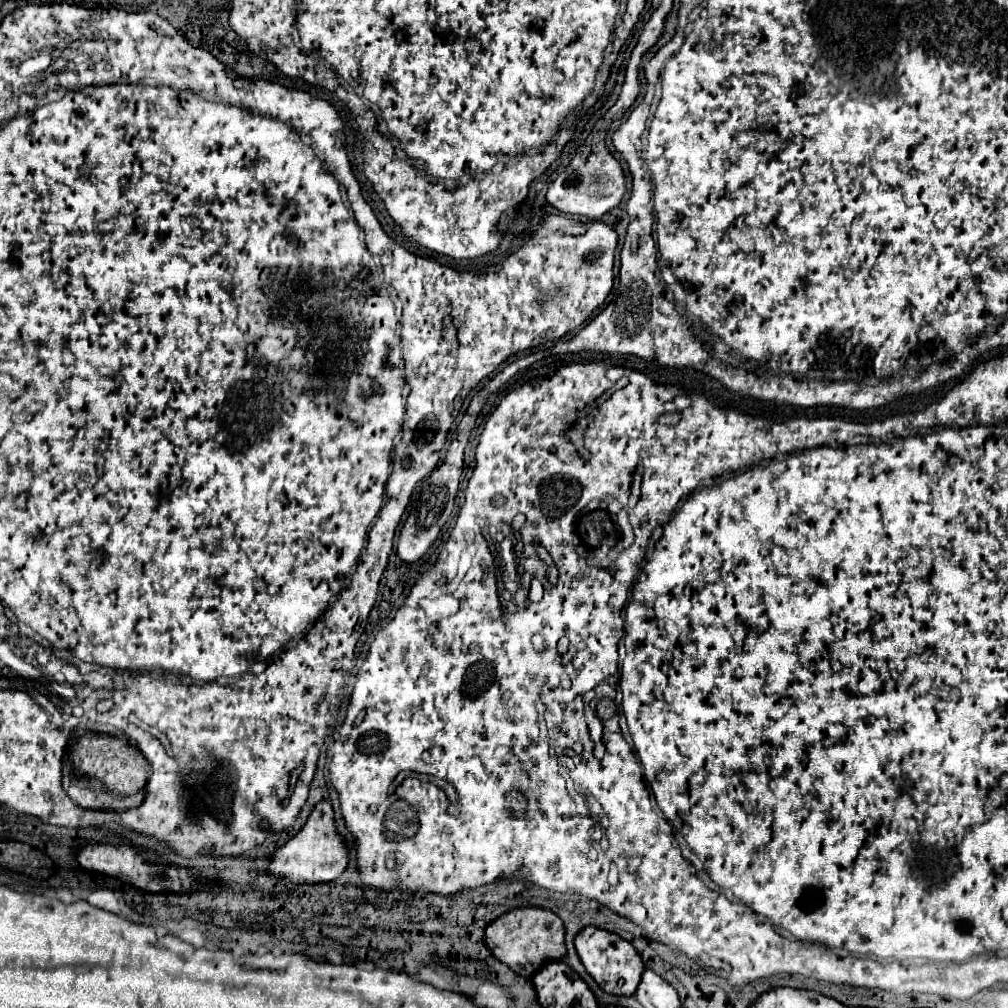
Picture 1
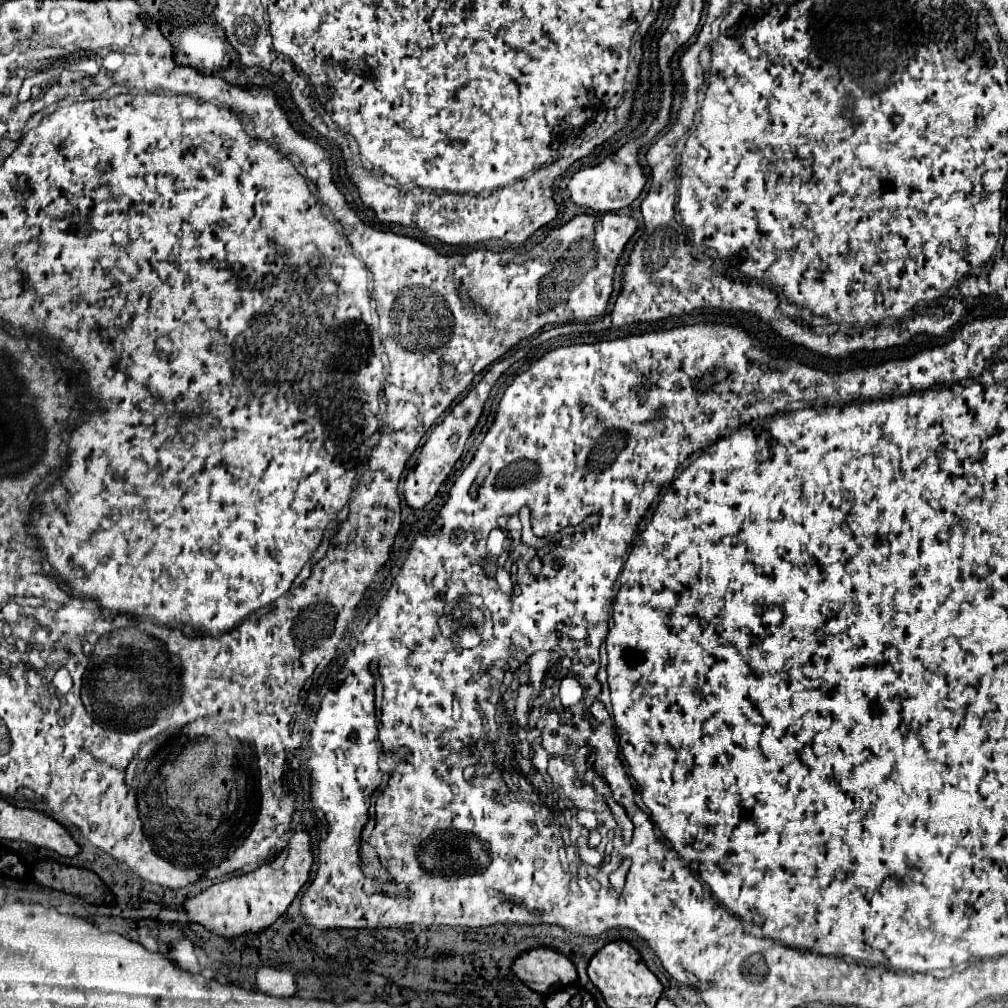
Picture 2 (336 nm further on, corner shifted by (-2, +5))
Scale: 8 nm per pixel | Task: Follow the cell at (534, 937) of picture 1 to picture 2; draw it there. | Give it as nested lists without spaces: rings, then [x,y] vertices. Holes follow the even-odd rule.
[[[538,946],[518,954],[512,972],[538,994],[548,994],[578,980],[574,962],[552,946]]]

